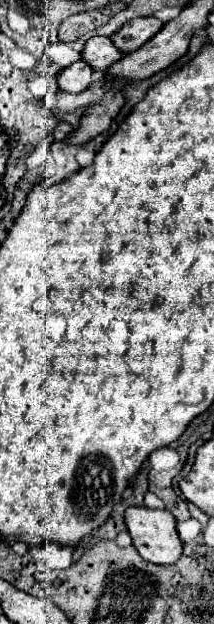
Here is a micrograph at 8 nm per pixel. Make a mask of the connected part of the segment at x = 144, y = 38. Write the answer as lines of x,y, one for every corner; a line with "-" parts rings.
137,17
125,23
111,39
123,53
131,53
145,45
151,37
155,37
161,31
161,27
163,21
157,17

